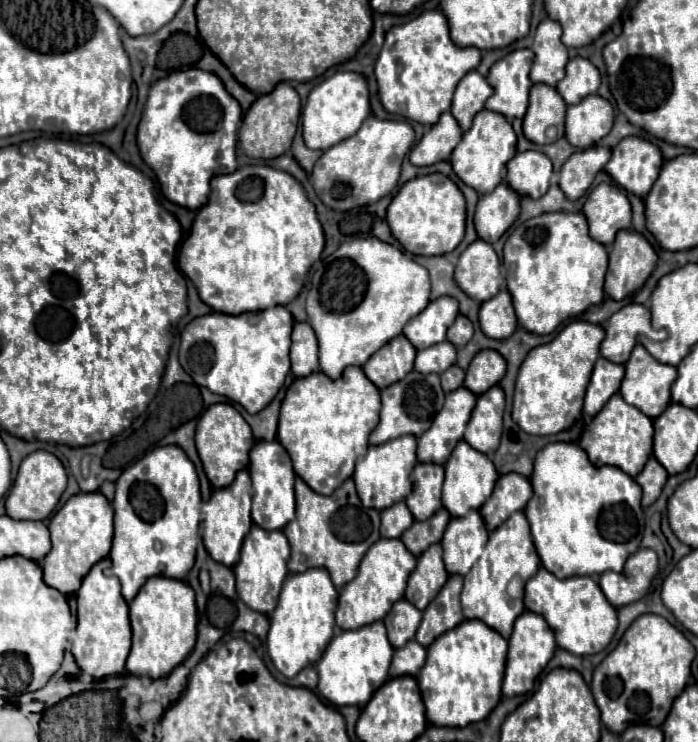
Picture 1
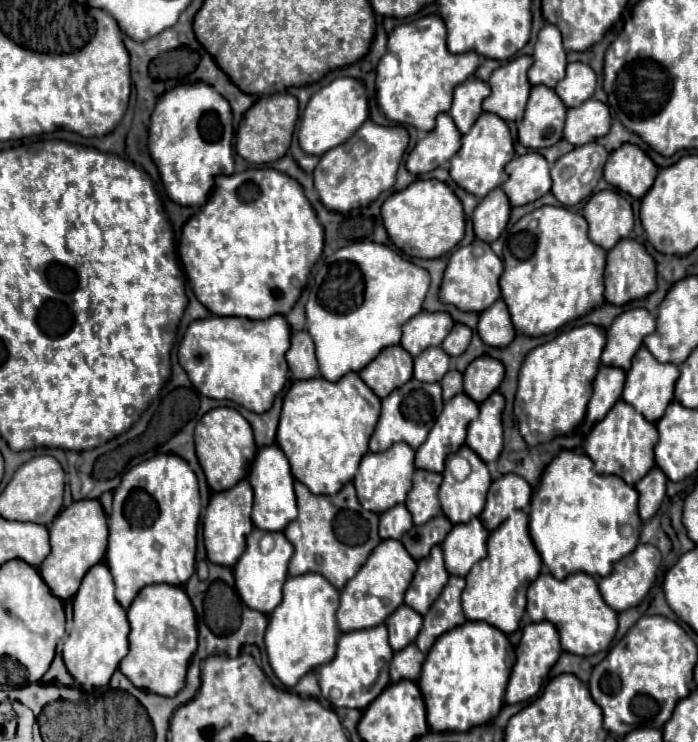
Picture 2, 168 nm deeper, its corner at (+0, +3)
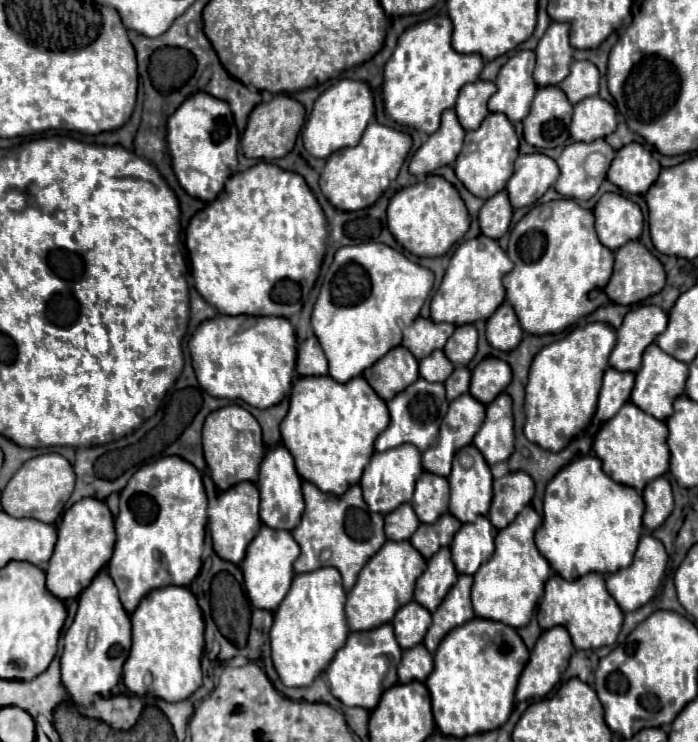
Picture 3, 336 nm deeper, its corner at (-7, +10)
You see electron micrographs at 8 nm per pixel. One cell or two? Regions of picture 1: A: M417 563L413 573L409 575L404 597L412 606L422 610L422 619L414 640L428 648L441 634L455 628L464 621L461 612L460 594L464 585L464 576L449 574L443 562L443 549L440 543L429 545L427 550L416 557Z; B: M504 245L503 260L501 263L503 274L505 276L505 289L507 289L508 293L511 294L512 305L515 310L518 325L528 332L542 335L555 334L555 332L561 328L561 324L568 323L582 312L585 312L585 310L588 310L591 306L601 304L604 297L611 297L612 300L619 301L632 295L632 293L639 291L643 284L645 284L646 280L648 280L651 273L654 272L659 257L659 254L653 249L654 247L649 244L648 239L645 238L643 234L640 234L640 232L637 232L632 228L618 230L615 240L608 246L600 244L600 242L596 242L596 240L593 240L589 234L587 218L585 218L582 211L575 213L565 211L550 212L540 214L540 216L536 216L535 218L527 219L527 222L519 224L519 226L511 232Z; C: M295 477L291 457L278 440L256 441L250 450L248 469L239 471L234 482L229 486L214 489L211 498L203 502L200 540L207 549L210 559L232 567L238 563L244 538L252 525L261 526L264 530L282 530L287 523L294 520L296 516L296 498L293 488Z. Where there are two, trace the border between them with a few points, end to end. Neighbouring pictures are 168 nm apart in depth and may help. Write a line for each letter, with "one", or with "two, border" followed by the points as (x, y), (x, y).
A: two, border (450, 575), (436, 594), (422, 611)
B: two, border (607, 246), (607, 269), (603, 279), (603, 292), (606, 296)
C: two, border (248, 469), (252, 496), (250, 520), (254, 524)

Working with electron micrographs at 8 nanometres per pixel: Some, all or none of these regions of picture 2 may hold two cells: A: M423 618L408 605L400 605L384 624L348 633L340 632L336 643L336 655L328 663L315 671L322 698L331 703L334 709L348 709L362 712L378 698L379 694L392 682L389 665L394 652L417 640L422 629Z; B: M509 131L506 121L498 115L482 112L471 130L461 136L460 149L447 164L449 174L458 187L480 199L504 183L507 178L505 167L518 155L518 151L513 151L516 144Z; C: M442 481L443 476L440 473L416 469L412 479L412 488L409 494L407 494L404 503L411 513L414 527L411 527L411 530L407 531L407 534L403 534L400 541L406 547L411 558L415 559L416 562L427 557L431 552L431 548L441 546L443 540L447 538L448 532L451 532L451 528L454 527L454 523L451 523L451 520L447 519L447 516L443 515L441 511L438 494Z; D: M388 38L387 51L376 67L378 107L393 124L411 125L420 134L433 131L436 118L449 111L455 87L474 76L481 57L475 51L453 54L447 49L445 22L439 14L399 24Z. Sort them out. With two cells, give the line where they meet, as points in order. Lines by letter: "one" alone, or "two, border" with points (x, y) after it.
A: two, border (385, 624), (387, 641), (393, 652)
B: one
C: two, border (441, 514), (437, 514), (422, 524), (414, 525)
D: one

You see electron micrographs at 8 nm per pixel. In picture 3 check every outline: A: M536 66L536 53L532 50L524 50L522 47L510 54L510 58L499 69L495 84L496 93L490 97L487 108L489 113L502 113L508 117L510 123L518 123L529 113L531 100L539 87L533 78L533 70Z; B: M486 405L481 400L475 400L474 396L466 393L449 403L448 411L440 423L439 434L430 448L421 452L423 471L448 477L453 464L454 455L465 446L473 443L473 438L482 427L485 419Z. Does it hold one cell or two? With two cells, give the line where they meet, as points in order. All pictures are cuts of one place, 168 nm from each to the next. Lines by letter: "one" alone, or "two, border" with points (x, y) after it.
A: one
B: one

